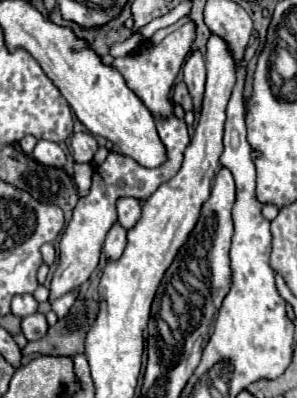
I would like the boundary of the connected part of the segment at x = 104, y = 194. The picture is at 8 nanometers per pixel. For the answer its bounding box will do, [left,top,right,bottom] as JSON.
[49,115,189,301]

